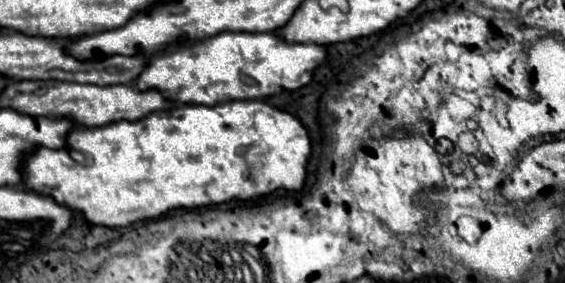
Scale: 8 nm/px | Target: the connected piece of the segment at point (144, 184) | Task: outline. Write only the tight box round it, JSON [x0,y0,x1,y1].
[23,99,311,227]

